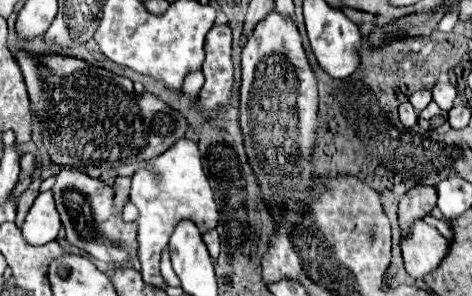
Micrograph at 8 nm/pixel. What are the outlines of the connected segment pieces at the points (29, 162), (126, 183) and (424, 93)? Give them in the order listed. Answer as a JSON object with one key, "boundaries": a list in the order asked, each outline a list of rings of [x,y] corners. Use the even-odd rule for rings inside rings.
{"boundaries":[[[[24,153],[20,159],[20,179],[18,179],[18,187],[14,187],[14,201],[22,195],[22,191],[28,189],[30,181],[32,181],[32,171],[36,167],[36,157],[32,153]]],[[[118,177],[118,179],[116,179],[116,185],[118,185],[118,189],[116,189],[114,203],[116,203],[118,211],[122,211],[124,203],[128,201],[128,195],[130,195],[130,181],[132,181],[132,177]]],[[[420,89],[420,91],[416,91],[416,93],[410,97],[410,103],[414,105],[416,113],[420,113],[430,101],[432,101],[432,93],[430,93],[430,89]]]]}

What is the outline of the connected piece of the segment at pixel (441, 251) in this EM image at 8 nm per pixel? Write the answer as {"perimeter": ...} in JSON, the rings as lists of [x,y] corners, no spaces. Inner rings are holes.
{"perimeter":[[[418,219],[414,223],[412,235],[402,239],[402,257],[406,271],[414,279],[422,279],[440,265],[440,261],[448,253],[448,245],[448,239],[444,239],[434,227]]]}

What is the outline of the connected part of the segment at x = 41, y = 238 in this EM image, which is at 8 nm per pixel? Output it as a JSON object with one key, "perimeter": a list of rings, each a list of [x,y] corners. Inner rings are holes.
{"perimeter":[[[52,191],[40,193],[24,219],[24,225],[22,225],[24,239],[30,245],[44,245],[56,239],[60,227],[62,223],[60,223],[56,205],[54,205]]]}

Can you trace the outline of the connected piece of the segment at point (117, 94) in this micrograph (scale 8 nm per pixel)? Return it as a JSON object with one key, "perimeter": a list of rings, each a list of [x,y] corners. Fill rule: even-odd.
{"perimeter":[[[18,51],[18,65],[42,127],[42,143],[52,161],[68,165],[68,169],[88,163],[104,165],[106,161],[148,161],[162,155],[188,129],[186,117],[156,95],[138,95],[130,79],[92,67],[82,59],[62,55],[30,57]]]}

